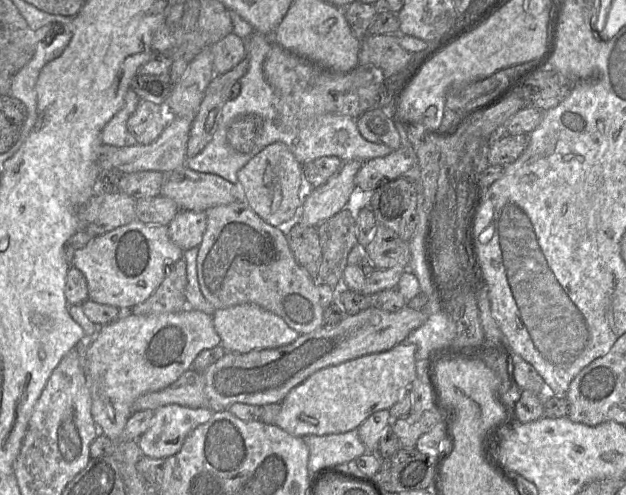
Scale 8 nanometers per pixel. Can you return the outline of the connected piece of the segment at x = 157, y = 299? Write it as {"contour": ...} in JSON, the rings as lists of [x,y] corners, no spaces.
{"contour":[[[183,257],[166,268],[164,280],[145,301],[131,308],[119,308],[118,319],[130,314],[152,315],[191,310],[185,296],[186,286],[186,261]]]}

